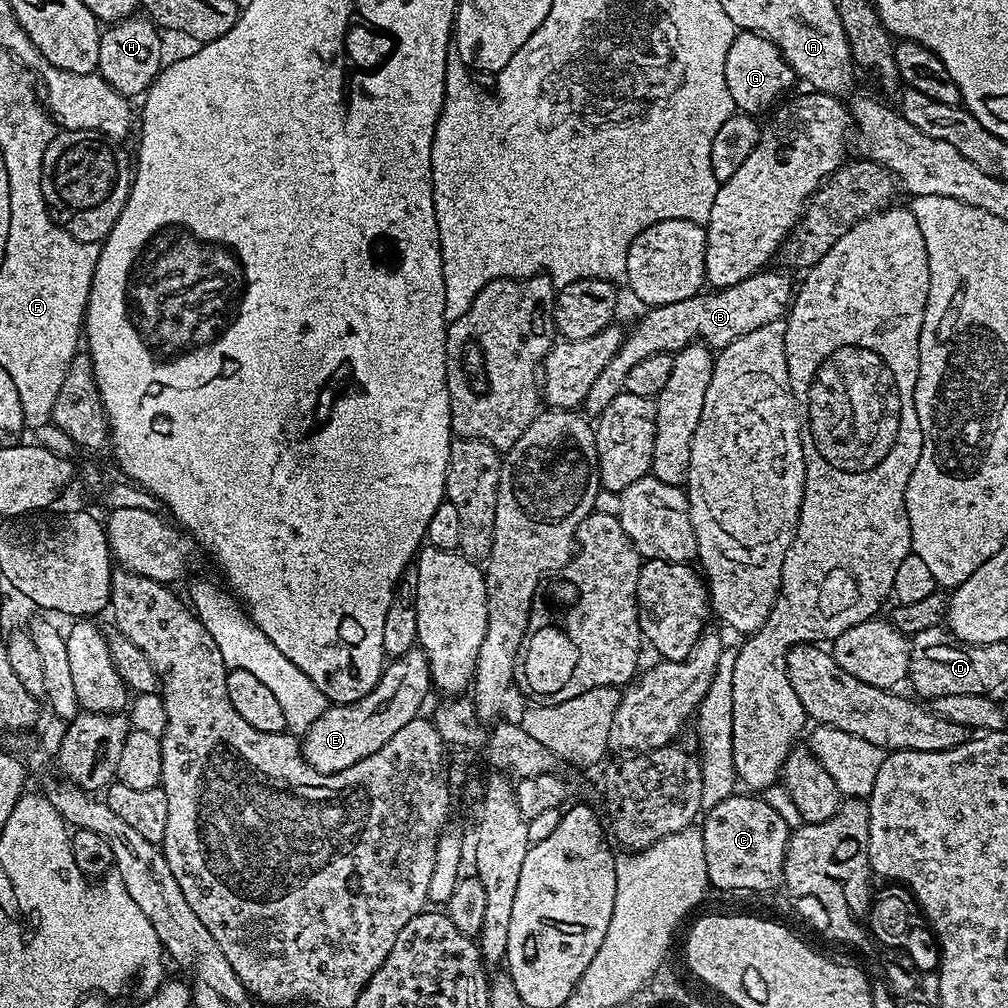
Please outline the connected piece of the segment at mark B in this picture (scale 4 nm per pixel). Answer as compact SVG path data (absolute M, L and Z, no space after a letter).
M768 271L755 272L750 278L729 288L708 290L682 302L649 307L645 311L648 313L633 326L632 332L630 328L625 335L618 354L614 354L614 358L610 358L610 362L598 374L598 378L594 378L584 398L583 411L589 417L599 417L600 413L606 410L606 406L610 406L610 402L622 391L624 379L626 374L630 374L631 367L642 362L642 358L648 358L650 354L675 354L693 342L703 342L709 348L719 350L730 342L750 334L750 330L758 330L766 324L779 321L787 313L794 299L794 280L792 284L791 278L788 277L791 275L787 271Z

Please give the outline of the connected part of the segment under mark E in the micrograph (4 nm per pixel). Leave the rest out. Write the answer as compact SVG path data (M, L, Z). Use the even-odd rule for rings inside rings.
M413 646L401 656L389 659L370 694L353 704L328 706L308 731L303 733L304 761L319 772L337 772L374 754L374 750L384 746L402 726L406 726L406 722L421 715L420 707L431 688L430 666L420 647Z

